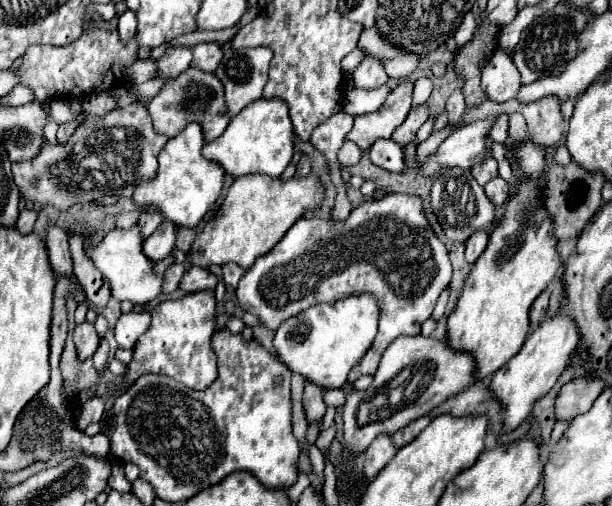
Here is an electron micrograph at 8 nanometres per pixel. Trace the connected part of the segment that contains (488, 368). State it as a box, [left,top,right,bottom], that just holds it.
[448,142,562,380]

